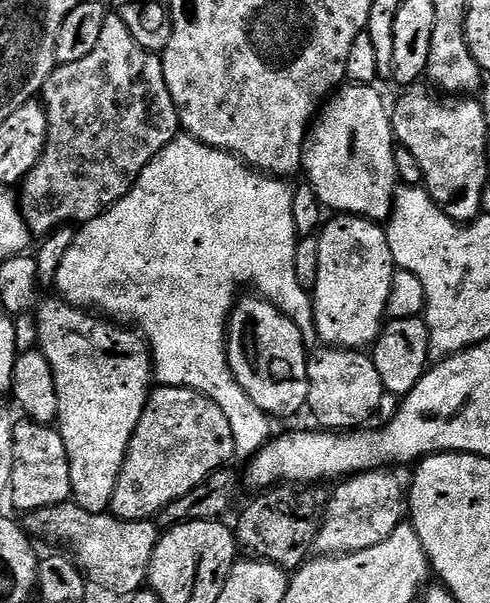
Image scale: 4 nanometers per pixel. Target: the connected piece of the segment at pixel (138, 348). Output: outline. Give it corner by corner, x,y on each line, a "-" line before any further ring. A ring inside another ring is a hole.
62,298
55,299
44,301
38,308
37,347
44,358
48,358
48,366
52,366
58,403
56,427
64,438
72,474
70,495
73,503
84,510
109,513
112,494
116,494
116,482
128,454
128,442
132,442
136,422
140,422
146,398
156,380
154,361
150,359
150,348
133,327
123,326
85,308
76,308

